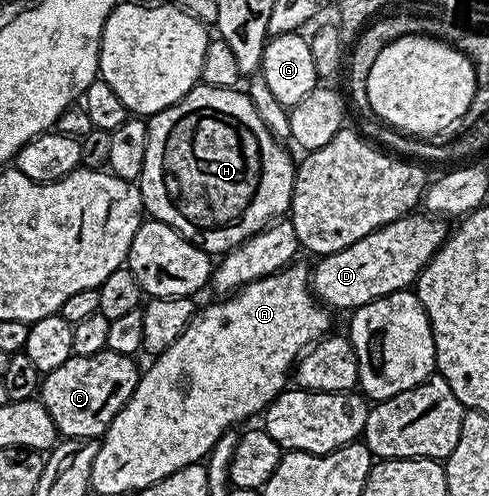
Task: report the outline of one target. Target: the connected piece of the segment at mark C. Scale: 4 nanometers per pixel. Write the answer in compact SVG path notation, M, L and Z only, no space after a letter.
M106 350L92 356L72 354L57 370L41 380L41 399L60 437L90 440L102 437L117 414L129 402L141 375L136 361L125 354Z

